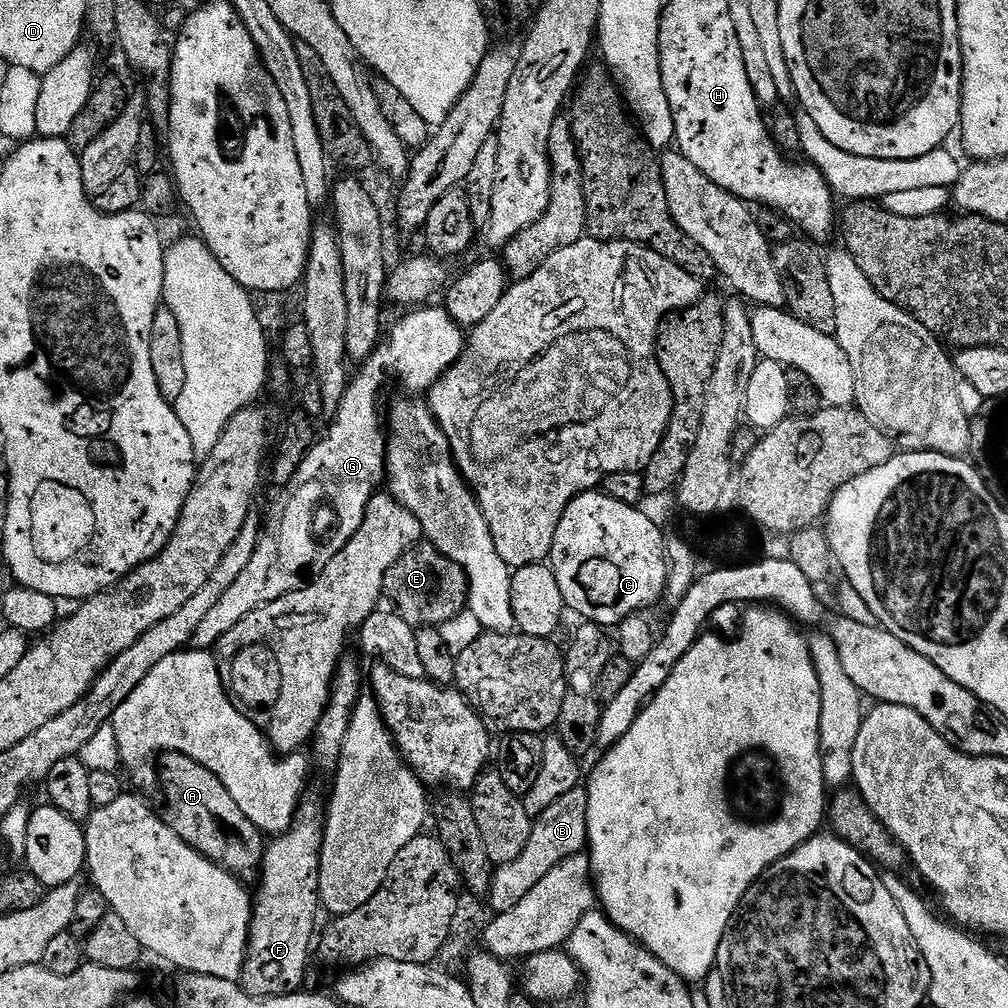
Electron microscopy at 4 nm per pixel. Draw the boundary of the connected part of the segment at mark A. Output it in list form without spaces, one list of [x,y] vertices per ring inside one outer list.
[[[165,752],[158,760],[158,788],[159,791],[164,791],[165,812],[162,812],[162,819],[172,827],[174,834],[178,834],[178,838],[182,838],[194,850],[201,852],[207,860],[213,860],[219,868],[226,869],[231,876],[244,882],[257,879],[260,868],[264,865],[265,833],[256,828],[254,822],[246,818],[246,814],[242,814],[238,802],[230,798],[230,790],[222,786],[217,776],[210,774],[206,766],[194,762],[189,756]]]

